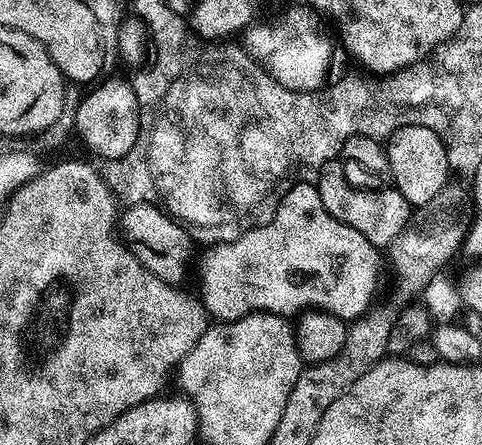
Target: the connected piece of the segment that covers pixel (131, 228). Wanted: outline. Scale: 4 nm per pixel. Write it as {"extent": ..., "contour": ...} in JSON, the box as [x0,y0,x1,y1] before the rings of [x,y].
{"extent":[121,204,193,286],"contour":[[[134,204],[124,209],[121,228],[123,239],[135,258],[139,258],[139,262],[143,262],[143,266],[147,266],[147,270],[151,270],[155,278],[174,286],[184,285],[189,263],[193,260],[193,240],[178,221],[153,204]]]}

